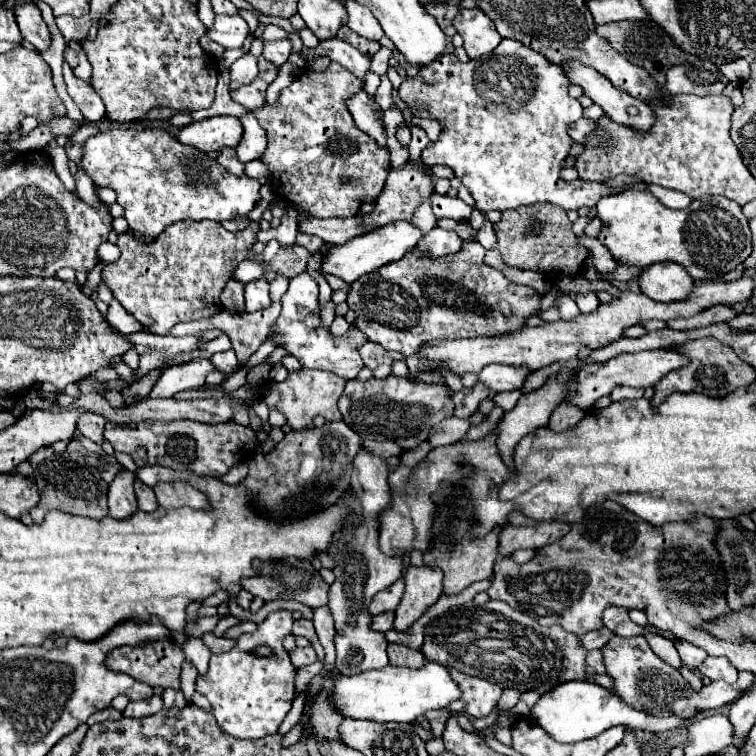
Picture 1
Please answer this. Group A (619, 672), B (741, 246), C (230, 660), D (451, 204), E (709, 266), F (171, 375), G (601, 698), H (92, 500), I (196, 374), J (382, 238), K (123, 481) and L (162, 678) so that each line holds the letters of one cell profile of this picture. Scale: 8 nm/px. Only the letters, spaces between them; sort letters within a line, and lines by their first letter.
A
B E
C
D
F I
G
H
J
K
L

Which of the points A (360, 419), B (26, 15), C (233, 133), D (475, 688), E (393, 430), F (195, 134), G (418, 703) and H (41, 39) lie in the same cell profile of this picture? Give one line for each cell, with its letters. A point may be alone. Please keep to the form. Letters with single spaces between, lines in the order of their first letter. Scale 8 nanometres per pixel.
A E
B H
C F
D
G

